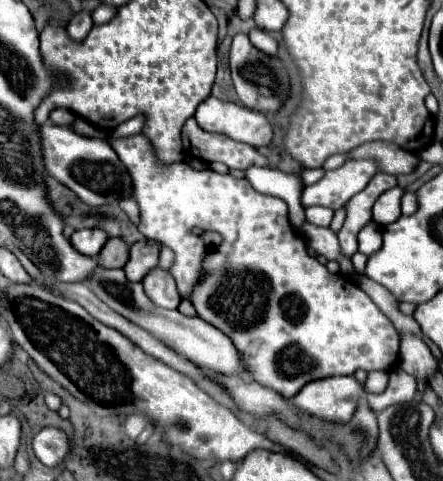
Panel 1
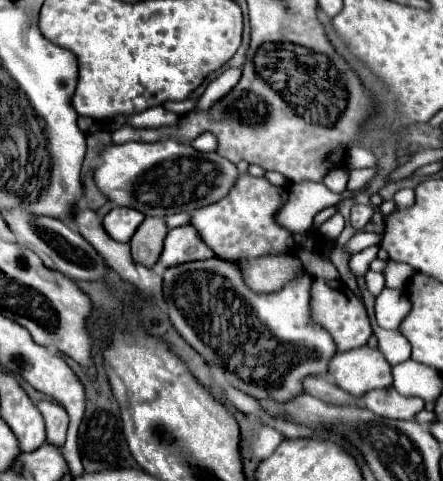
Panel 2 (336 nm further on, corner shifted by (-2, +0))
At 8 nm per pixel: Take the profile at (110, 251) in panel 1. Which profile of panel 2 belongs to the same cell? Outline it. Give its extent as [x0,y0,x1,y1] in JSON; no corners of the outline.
[129,218,169,268]

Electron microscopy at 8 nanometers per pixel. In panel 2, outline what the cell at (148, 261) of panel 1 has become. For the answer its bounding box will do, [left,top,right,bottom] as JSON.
[157,226,215,268]

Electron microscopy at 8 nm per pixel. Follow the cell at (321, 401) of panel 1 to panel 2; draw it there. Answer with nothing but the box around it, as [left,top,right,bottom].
[327,346,393,398]

